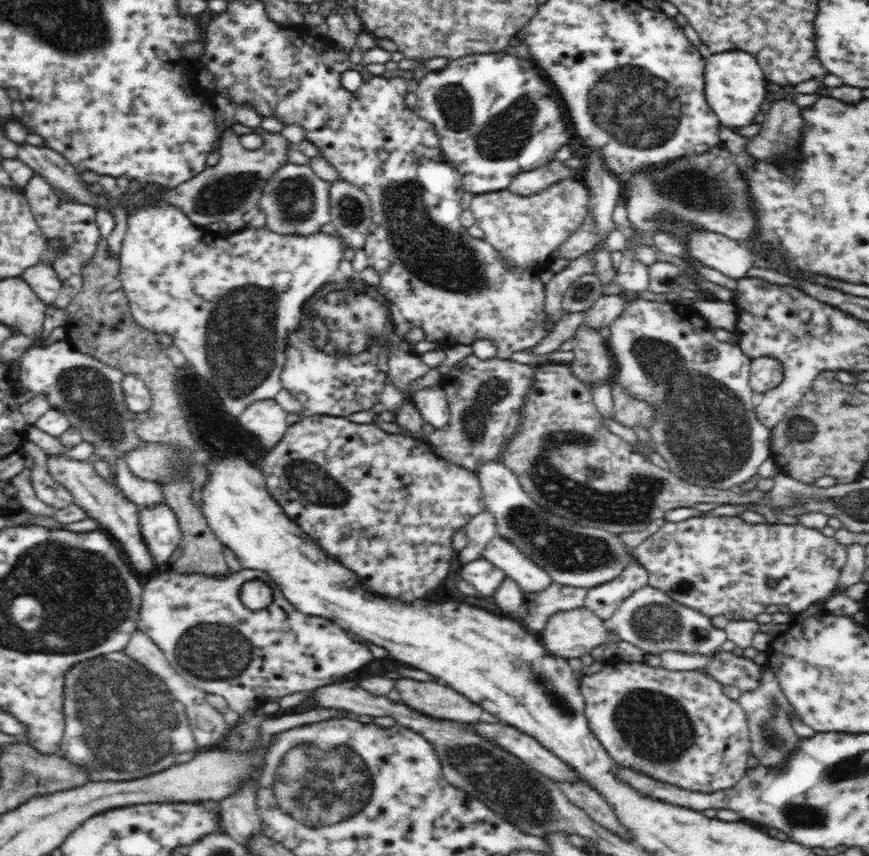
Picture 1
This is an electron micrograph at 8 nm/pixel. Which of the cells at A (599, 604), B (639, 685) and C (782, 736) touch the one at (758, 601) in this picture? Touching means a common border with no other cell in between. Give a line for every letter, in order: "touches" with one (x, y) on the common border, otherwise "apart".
A: touches (644, 569)
B: apart
C: apart

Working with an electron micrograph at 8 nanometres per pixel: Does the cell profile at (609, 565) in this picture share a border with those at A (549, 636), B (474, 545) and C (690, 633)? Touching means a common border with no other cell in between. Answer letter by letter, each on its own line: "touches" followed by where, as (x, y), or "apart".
A: apart
B: touches (494, 519)
C: apart

